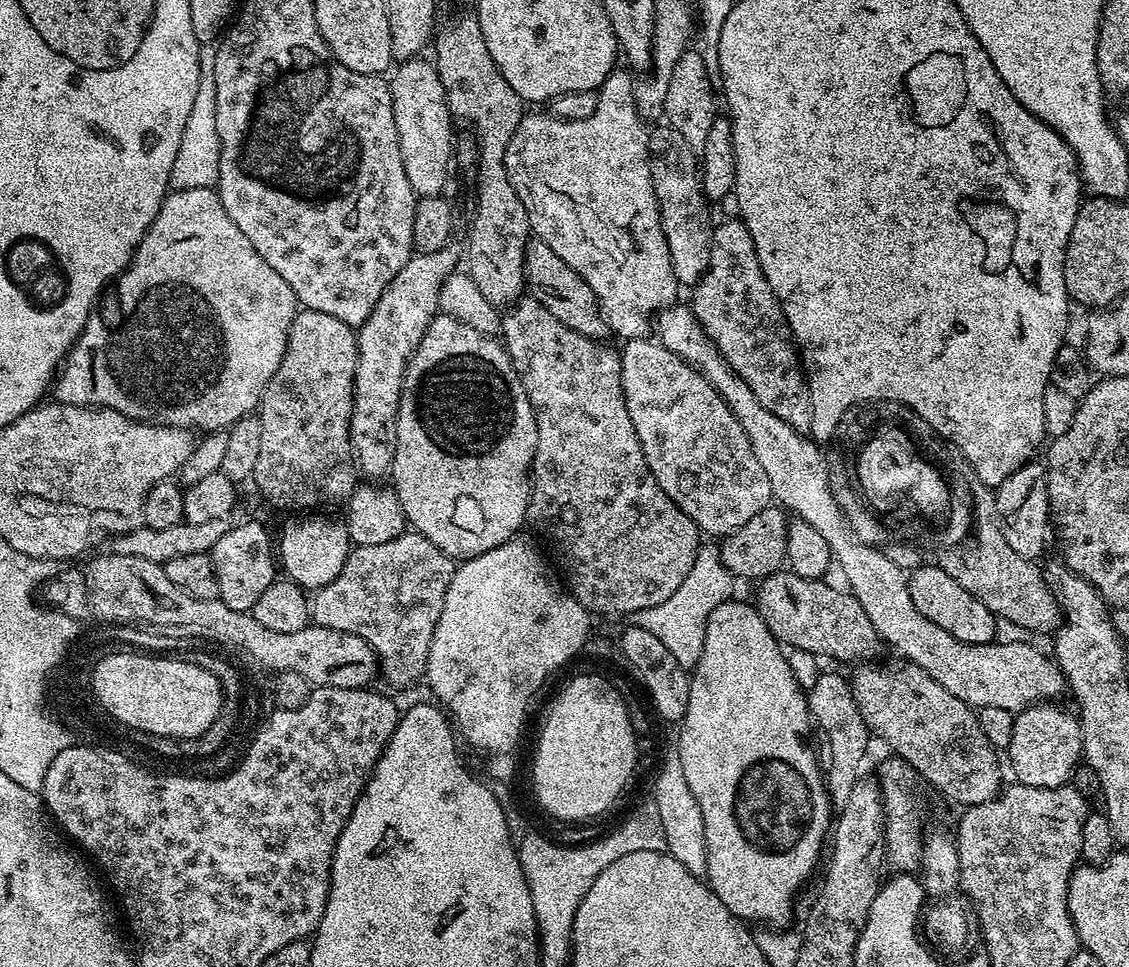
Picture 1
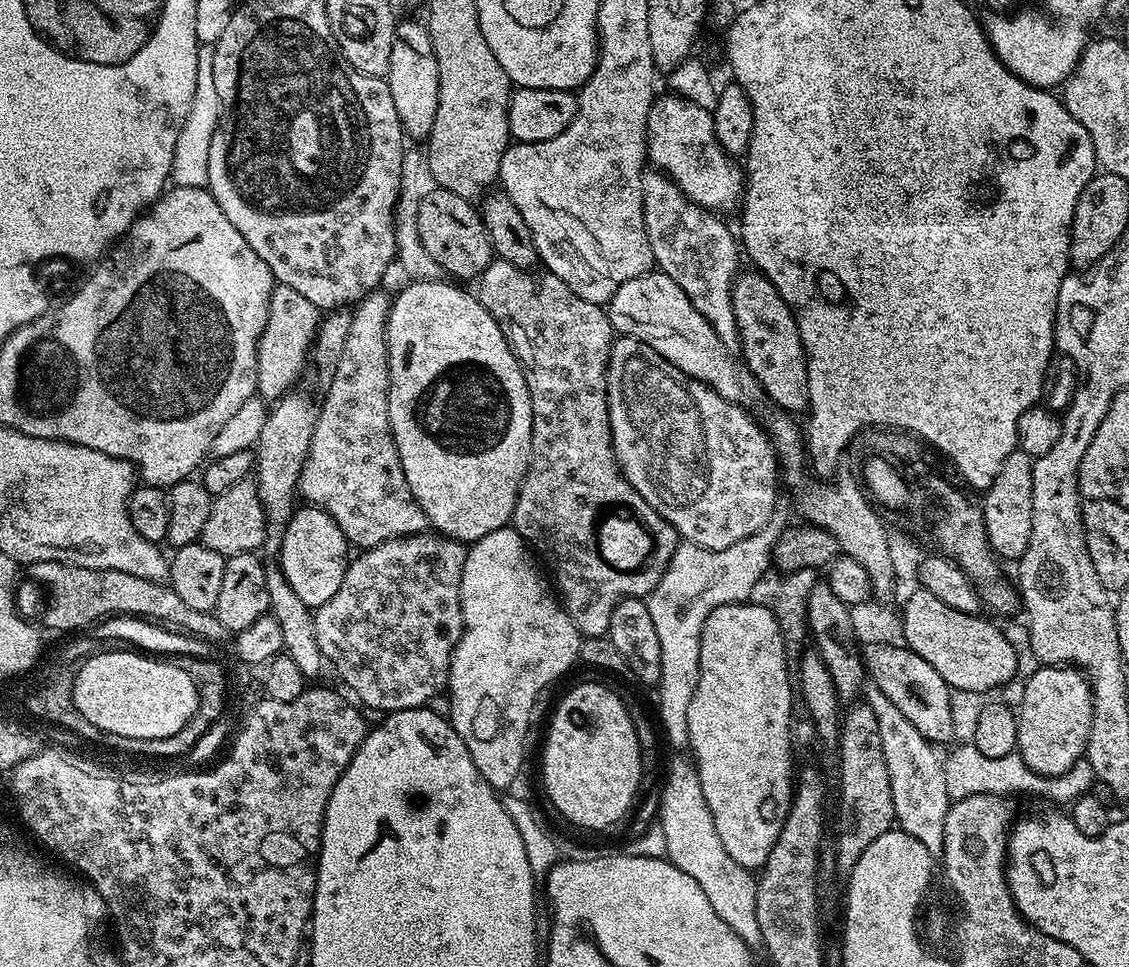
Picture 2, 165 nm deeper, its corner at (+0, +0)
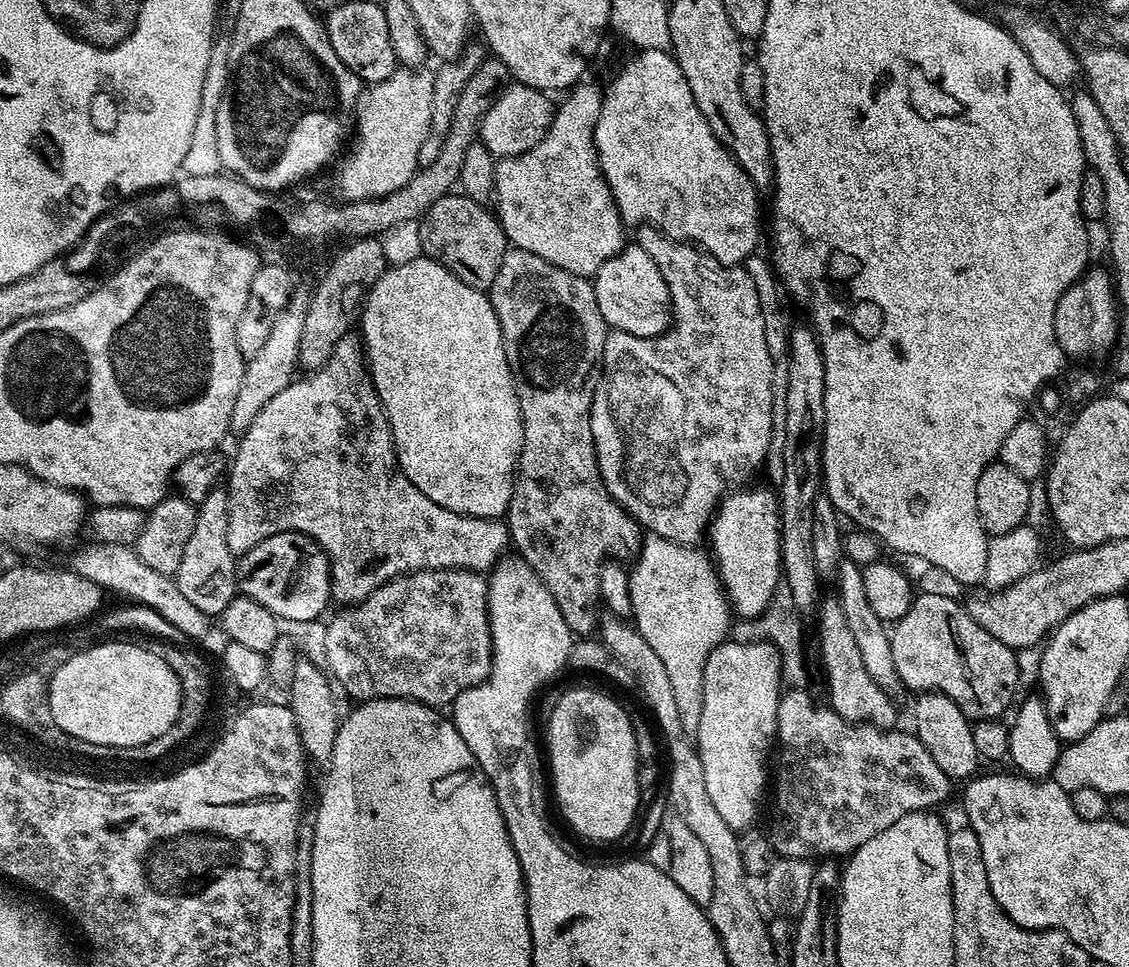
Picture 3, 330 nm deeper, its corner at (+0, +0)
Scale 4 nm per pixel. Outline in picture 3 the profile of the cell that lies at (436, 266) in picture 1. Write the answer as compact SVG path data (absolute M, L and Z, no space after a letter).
M355 331L347 332L342 338L338 338L338 346L332 357L325 362L321 368L309 371L301 375L299 378L293 379L290 386L286 386L286 390L282 390L282 394L278 394L275 398L270 398L270 402L266 402L266 406L262 406L261 412L258 413L258 418L254 418L254 422L250 422L250 426L239 437L240 445L236 448L236 457L231 457L230 467L226 472L226 491L228 494L228 521L226 522L226 542L230 542L230 550L233 556L239 558L244 553L254 550L254 546L258 546L258 542L262 542L266 538L270 538L274 534L282 534L283 532L297 532L298 534L306 534L314 542L318 542L318 546L328 556L328 565L332 571L332 600L340 606L351 606L359 604L361 600L365 600L370 593L374 590L378 590L378 586L382 586L387 580L393 580L396 576L404 576L407 572L425 572L428 568L430 570L438 570L439 568L461 568L467 572L474 572L477 574L487 573L489 570L496 567L499 560L509 551L510 537L508 534L507 523L503 519L497 518L491 520L490 518L474 518L473 516L467 516L466 514L458 514L457 512L451 512L446 510L446 506L438 506L438 502L430 502L430 498L426 498L426 494L422 494L422 490L418 490L418 486L414 486L414 482L410 482L410 478L406 478L404 471L400 469L400 463L396 457L396 447L392 441L392 431L388 425L388 416L384 412L384 408L380 405L379 398L376 397L376 391L374 390L374 382L372 381L372 375L368 372L368 365L364 359L364 342L360 339L359 335Z

